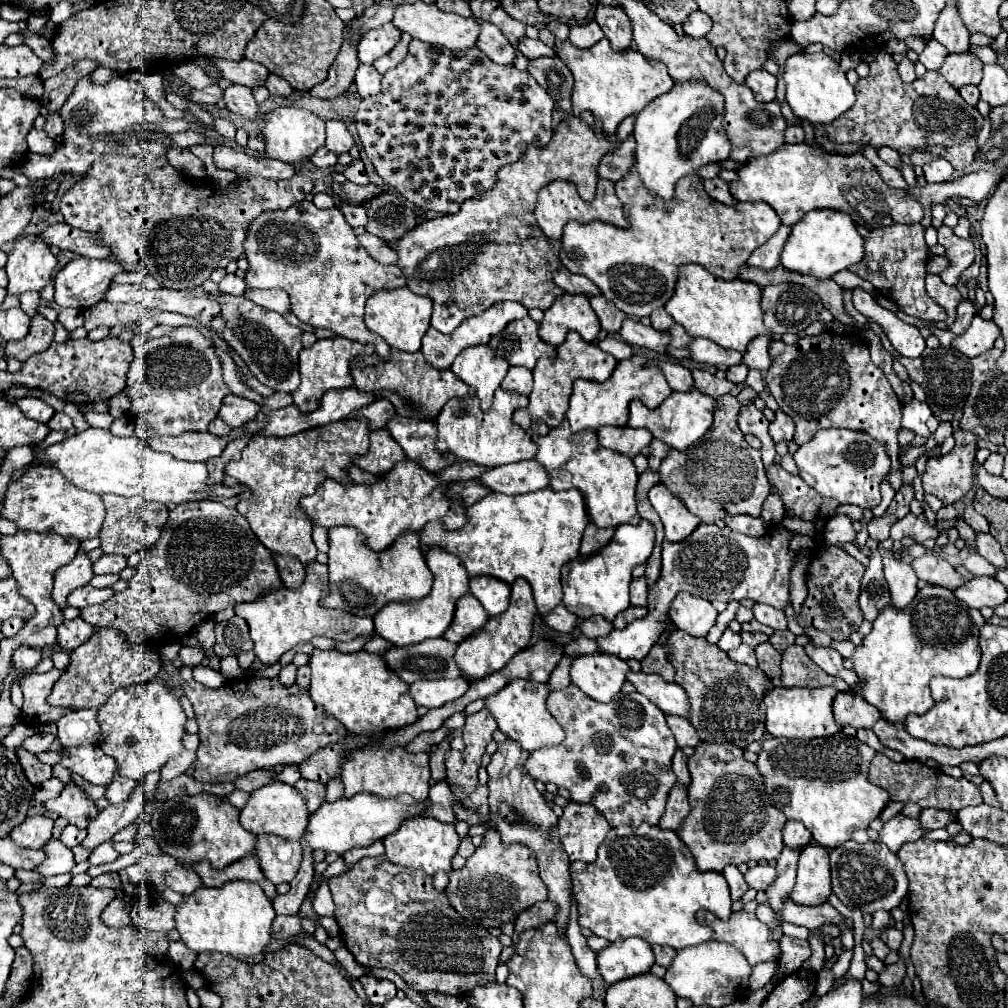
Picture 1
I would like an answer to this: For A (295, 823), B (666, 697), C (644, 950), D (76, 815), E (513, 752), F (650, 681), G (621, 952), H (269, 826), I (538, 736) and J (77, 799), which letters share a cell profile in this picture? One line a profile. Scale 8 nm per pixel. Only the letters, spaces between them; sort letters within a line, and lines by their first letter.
A H
B F
C G
D J
E
I

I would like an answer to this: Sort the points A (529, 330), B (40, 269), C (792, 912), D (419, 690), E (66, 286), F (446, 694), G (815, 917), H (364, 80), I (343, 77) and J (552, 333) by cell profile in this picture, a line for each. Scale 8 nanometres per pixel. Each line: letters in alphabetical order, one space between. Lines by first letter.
A
B
C G
D F
E
H
I
J

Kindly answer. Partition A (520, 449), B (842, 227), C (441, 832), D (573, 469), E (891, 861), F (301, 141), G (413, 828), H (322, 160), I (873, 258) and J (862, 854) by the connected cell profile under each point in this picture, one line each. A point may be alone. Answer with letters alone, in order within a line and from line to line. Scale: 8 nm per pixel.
A
B
C G
D
E J
F
H
I

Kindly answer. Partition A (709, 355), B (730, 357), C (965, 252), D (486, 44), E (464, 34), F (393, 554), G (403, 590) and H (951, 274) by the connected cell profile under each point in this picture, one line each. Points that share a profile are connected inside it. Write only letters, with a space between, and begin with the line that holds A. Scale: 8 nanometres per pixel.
A B
C H
D
E
F G

